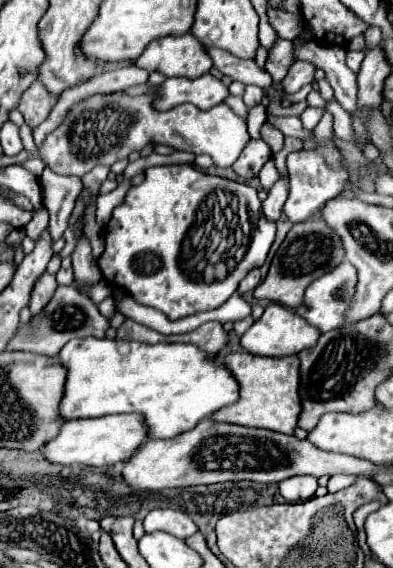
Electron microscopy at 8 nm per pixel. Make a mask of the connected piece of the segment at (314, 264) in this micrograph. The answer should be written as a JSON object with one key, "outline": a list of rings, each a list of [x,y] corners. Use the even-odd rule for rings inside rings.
{"outline":[[[317,218],[317,220],[303,220],[299,224],[295,224],[287,238],[283,240],[283,244],[279,246],[279,250],[273,256],[271,268],[265,276],[265,280],[255,288],[255,298],[257,300],[273,300],[291,308],[299,306],[299,292],[301,292],[301,302],[303,302],[303,292],[307,288],[307,284],[311,284],[311,280],[331,272],[331,268],[339,266],[339,262],[345,260],[345,250],[343,244],[337,236],[335,230],[327,228],[325,220]],[[299,264],[301,264],[301,274],[299,274]]]}

